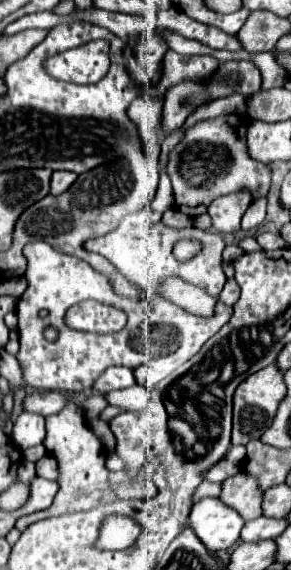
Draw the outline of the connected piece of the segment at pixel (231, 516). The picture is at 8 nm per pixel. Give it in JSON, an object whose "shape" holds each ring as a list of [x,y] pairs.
{"shape":[[[205,497],[193,505],[191,529],[209,551],[233,547],[245,525],[245,519],[219,497]]]}

